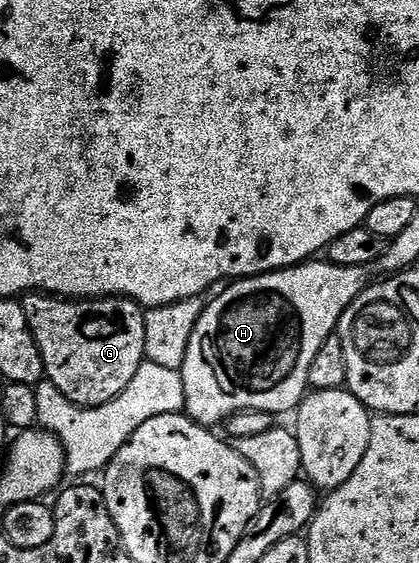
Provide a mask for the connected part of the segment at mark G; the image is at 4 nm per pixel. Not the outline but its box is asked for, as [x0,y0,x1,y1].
[22,292,146,406]

